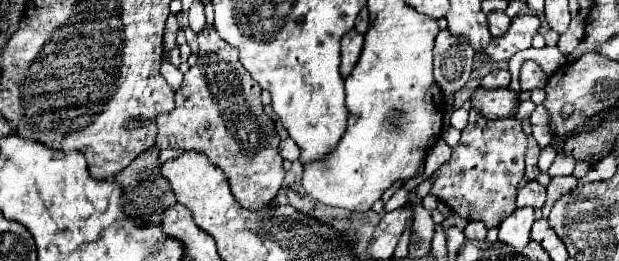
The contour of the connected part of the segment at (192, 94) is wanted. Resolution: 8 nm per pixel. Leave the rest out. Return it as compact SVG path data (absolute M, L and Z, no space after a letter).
M211 24L197 34L197 42L197 64L183 76L183 84L175 94L175 110L157 120L155 146L159 150L183 148L205 154L213 166L223 168L231 194L241 206L249 210L269 206L283 184L285 170L273 120L263 112L261 88L243 70L239 52L227 46Z

